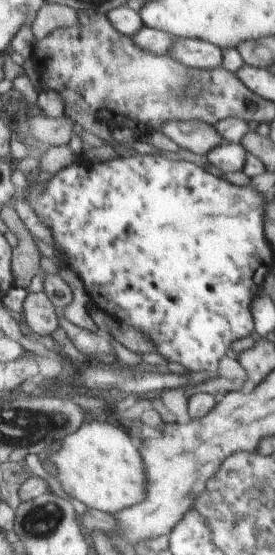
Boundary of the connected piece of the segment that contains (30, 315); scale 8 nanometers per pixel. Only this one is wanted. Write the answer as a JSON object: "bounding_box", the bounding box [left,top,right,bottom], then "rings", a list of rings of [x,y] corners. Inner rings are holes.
{"bounding_box":[23,290,59,337],"rings":[[[45,290],[28,292],[23,301],[23,317],[31,329],[51,337],[59,328],[58,315],[59,310]]]}

